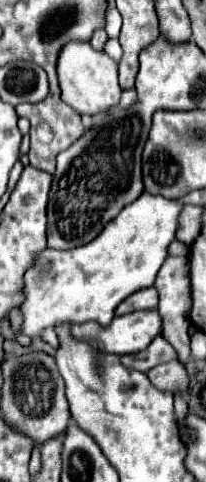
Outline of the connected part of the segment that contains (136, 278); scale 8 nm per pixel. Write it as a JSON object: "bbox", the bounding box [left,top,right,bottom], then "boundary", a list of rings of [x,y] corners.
{"bbox":[18,191,182,339],"boundary":[[[144,191],[90,243],[66,251],[40,251],[24,273],[24,301],[18,307],[24,317],[20,333],[30,339],[40,339],[44,329],[62,323],[96,321],[102,327],[110,325],[116,307],[126,297],[154,285],[154,277],[168,255],[166,247],[174,239],[180,211],[182,203]]]}

